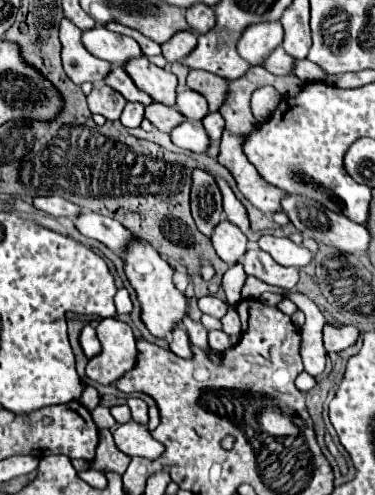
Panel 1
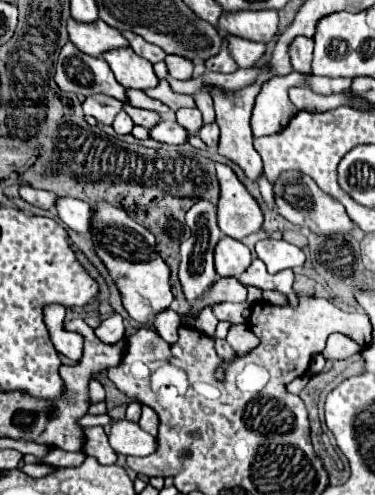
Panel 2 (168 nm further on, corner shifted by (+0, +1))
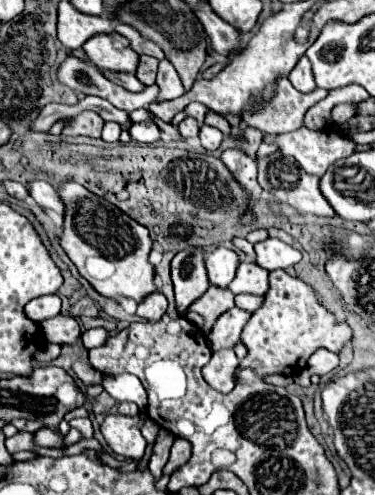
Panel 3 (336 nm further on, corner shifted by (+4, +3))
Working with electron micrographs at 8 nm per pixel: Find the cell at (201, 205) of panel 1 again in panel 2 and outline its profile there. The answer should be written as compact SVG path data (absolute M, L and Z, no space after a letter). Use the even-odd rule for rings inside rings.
M208 200L196 202L186 212L186 224L192 230L192 234L190 234L190 238L186 242L180 244L180 282L182 282L182 288L184 288L184 296L190 302L194 302L216 280L216 268L214 268L212 254L214 254L214 246L222 238L222 230L218 228L216 206L212 202L208 202Z

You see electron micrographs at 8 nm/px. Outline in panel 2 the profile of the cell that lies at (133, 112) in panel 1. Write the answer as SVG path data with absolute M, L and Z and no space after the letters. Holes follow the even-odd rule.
M118 112L118 116L114 118L114 124L112 124L112 128L116 130L116 134L130 134L132 132L132 128L134 128L134 122L126 116L126 112Z

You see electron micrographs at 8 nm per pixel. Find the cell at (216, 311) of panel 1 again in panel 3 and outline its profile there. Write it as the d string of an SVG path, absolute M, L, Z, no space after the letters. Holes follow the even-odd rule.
M230 308L228 312L224 312L218 322L214 324L212 332L208 334L208 346L212 352L218 350L226 350L226 348L234 348L240 342L240 332L246 324L246 320L250 318L250 312L240 310L240 308Z

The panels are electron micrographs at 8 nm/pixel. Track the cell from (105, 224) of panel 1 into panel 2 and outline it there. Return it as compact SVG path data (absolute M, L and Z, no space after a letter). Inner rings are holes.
M60 198L56 202L58 208L58 218L72 228L78 234L90 236L90 220L94 216L94 210L90 204L76 200L76 198Z

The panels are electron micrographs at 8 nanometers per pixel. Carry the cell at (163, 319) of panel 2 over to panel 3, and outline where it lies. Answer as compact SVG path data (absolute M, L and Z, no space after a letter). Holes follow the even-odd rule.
M154 292L154 294L148 294L140 304L138 304L138 310L136 314L150 320L150 322L156 322L162 318L162 314L166 312L166 298L162 292Z

